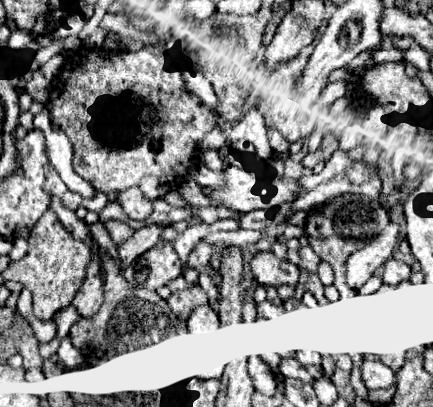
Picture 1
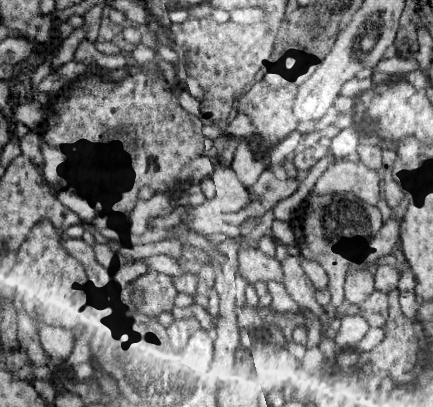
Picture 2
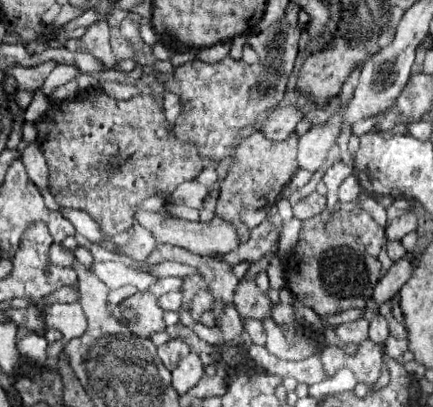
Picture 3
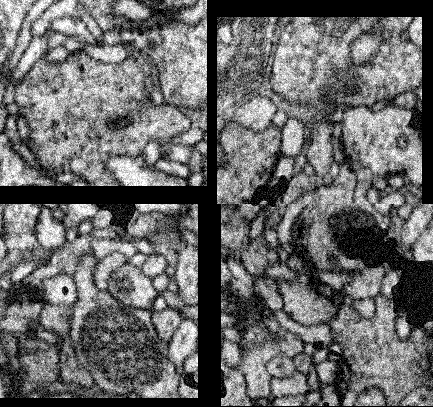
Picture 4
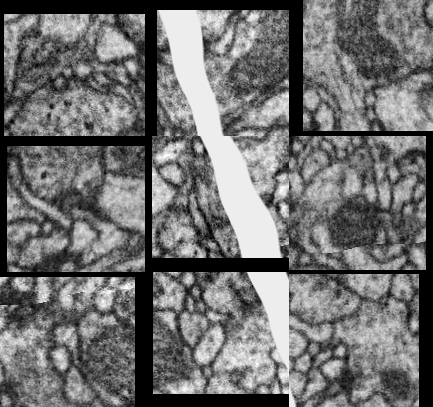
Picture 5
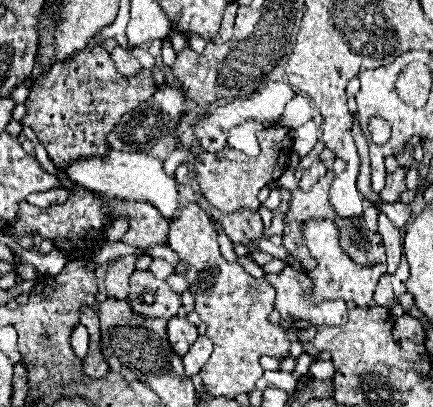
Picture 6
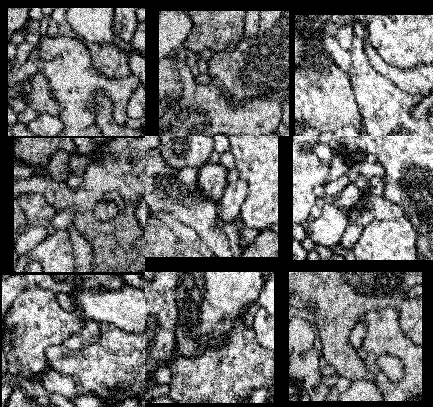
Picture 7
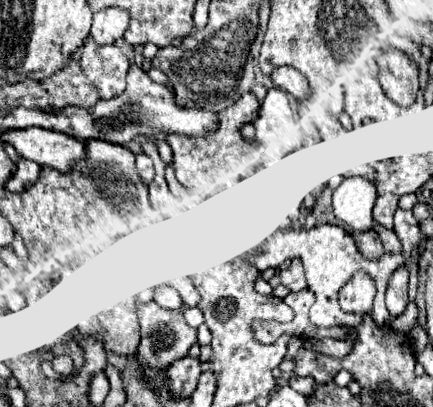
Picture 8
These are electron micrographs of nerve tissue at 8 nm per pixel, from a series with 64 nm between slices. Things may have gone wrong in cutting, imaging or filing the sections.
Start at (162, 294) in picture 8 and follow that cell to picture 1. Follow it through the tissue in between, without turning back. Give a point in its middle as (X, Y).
(199, 260)

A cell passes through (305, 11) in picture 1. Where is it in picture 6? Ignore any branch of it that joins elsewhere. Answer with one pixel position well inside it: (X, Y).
(212, 131)

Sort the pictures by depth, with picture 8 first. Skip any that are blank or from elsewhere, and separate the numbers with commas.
8, 7, 6, 5, 4, 3, 2, 1

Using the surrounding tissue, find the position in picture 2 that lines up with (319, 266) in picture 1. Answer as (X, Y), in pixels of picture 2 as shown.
(310, 271)

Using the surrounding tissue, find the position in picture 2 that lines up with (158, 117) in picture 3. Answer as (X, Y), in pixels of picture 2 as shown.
(155, 100)

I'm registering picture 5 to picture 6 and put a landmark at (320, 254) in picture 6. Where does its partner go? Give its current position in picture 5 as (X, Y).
(320, 246)

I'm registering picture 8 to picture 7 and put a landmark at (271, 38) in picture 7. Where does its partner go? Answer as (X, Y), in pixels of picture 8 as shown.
(218, 41)

